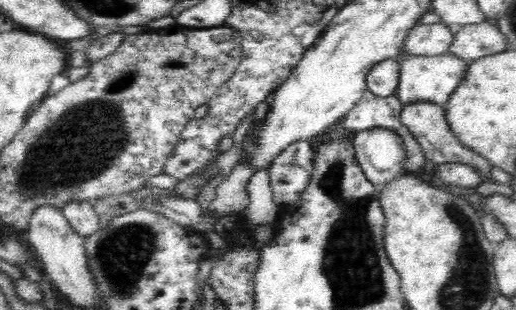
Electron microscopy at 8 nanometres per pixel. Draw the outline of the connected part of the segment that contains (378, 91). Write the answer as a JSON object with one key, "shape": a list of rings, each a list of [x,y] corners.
{"shape":[[[394,58],[383,60],[369,71],[366,80],[367,90],[375,96],[395,95],[397,86],[399,86],[399,74],[400,63]]]}

